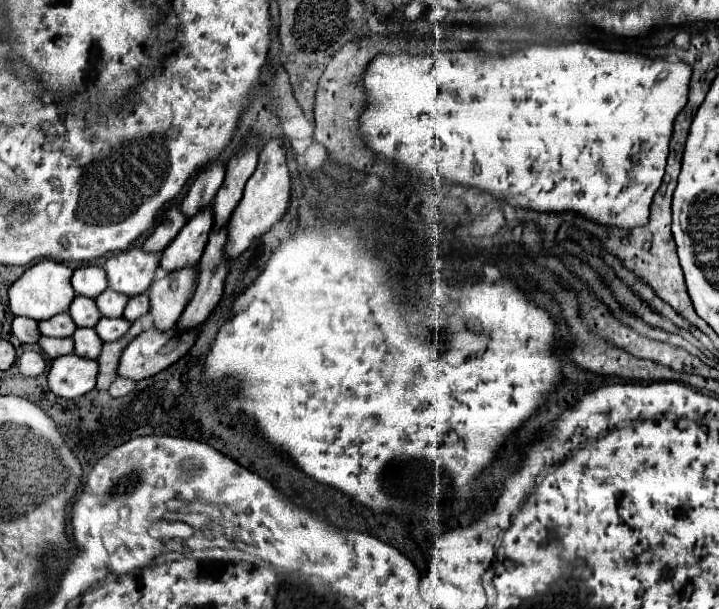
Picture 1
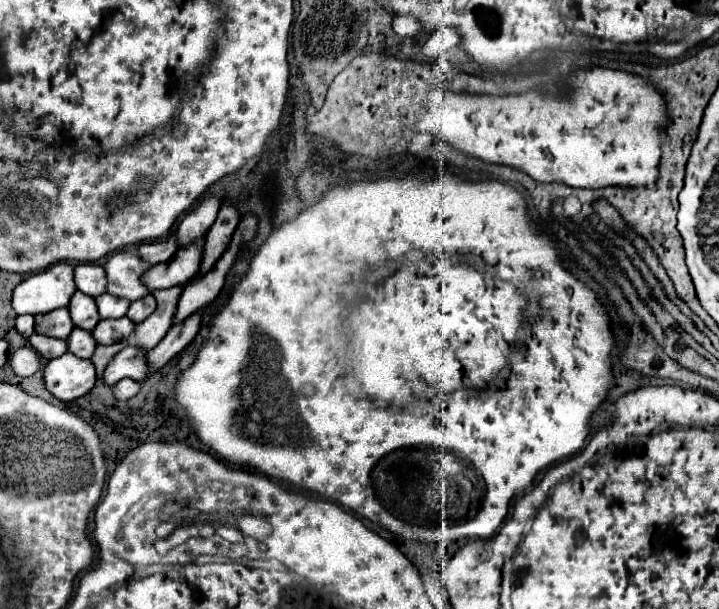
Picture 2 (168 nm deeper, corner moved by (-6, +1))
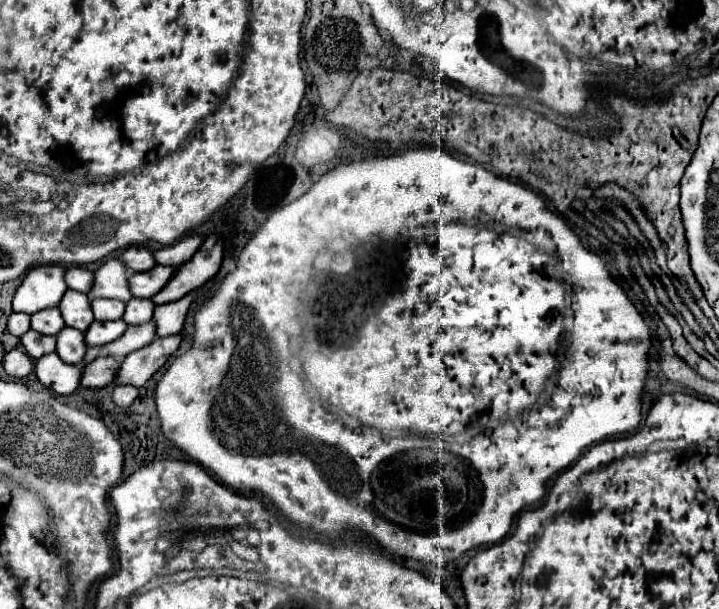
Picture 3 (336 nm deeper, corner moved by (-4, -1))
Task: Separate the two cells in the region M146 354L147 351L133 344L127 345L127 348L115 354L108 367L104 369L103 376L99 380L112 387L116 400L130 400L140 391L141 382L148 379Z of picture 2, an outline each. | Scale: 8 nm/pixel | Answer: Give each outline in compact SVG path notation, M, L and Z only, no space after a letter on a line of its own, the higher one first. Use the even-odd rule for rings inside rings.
M133 344L127 345L127 348L115 354L99 380L107 386L114 386L123 378L132 378L137 382L143 382L149 376L146 354L147 351L141 350Z
M123 378L111 387L116 400L128 401L138 394L141 389L141 382L137 382L132 378Z

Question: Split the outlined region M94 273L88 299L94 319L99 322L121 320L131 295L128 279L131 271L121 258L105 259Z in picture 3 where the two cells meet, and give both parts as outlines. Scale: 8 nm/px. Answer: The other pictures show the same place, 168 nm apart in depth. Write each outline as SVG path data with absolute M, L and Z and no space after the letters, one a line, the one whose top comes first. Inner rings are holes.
M121 258L105 259L100 268L93 273L94 283L88 295L91 301L95 298L106 298L128 303L133 298L128 283L132 272Z
M95 298L91 301L94 319L99 322L121 320L125 307L126 303L121 300Z

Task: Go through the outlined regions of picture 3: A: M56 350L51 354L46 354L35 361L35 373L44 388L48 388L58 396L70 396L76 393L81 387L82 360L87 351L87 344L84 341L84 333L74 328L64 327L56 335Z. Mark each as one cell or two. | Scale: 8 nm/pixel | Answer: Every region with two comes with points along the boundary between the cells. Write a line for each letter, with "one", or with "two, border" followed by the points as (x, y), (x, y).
A: two, border (55, 351), (64, 361), (80, 365)

